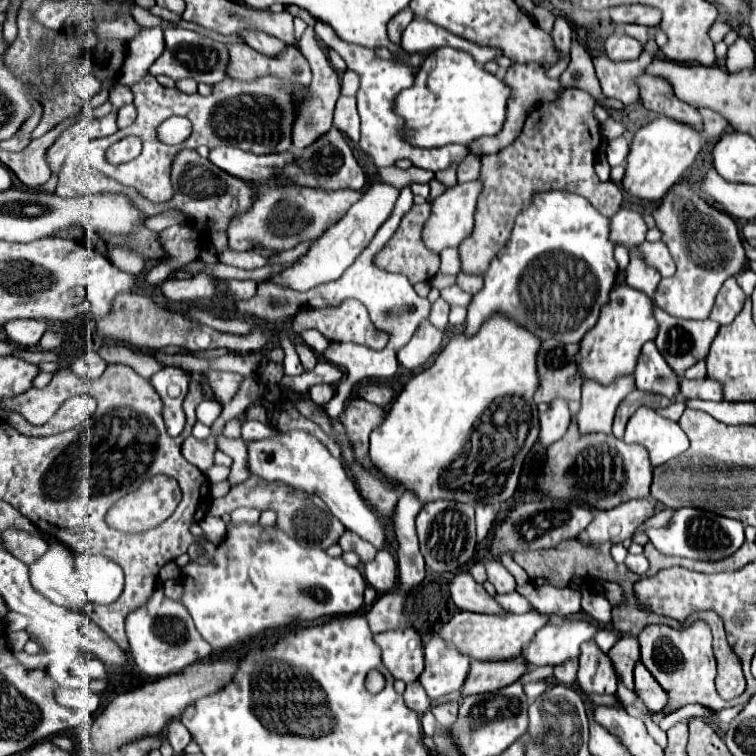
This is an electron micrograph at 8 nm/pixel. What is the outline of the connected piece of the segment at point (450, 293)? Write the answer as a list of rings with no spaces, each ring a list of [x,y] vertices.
[[[451,285],[447,289],[441,289],[441,297],[449,305],[463,305],[463,307],[467,307],[471,303],[471,299],[473,299],[473,295],[467,293],[467,291],[463,291],[459,285]]]

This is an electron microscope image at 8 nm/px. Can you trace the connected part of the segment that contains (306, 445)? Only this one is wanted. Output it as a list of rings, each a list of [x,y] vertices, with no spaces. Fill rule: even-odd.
[[[289,431],[289,433],[279,433],[275,439],[251,441],[249,443],[249,471],[267,481],[283,481],[295,489],[303,489],[309,495],[321,497],[331,509],[331,513],[345,525],[345,529],[373,543],[375,549],[383,549],[387,545],[385,521],[361,497],[353,479],[347,475],[345,465],[333,459],[329,451],[313,435],[303,433],[303,431]]]

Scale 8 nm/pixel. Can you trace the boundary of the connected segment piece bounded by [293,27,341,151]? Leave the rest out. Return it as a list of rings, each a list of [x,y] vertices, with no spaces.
[[[307,27],[307,31],[304,31],[298,42],[298,47],[313,68],[313,79],[309,85],[309,93],[313,93],[313,105],[299,105],[297,107],[297,125],[293,125],[293,149],[301,151],[307,145],[311,145],[317,137],[321,137],[323,133],[327,133],[331,129],[333,109],[335,109],[335,101],[339,99],[339,87],[341,85],[339,85],[339,75],[331,67],[325,51],[319,45],[313,27]]]

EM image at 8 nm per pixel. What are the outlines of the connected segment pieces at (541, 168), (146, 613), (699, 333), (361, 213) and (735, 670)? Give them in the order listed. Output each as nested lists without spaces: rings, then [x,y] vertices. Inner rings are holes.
[[[577,87],[565,89],[561,99],[553,101],[553,105],[541,105],[541,109],[533,109],[529,113],[521,135],[495,155],[481,157],[481,181],[483,193],[479,197],[479,205],[475,211],[475,229],[471,237],[461,241],[461,269],[467,273],[483,275],[489,261],[495,253],[507,243],[515,215],[529,207],[533,193],[549,191],[549,189],[567,189],[573,193],[581,193],[601,209],[607,217],[613,217],[623,203],[623,193],[613,181],[601,183],[593,171],[595,153],[601,145],[601,127],[593,117],[595,99]]]
[[[157,585],[149,603],[145,603],[141,609],[133,611],[127,617],[127,637],[129,637],[129,653],[133,663],[139,667],[141,673],[153,679],[179,673],[187,665],[203,661],[211,655],[211,645],[203,641],[187,609],[179,605],[179,601],[167,599],[163,595],[161,585]]]
[[[655,307],[655,319],[659,323],[659,333],[655,339],[657,349],[673,365],[673,371],[683,375],[685,369],[703,361],[709,355],[711,343],[719,331],[719,325],[711,319],[687,321],[677,319]]]
[[[380,182],[372,183],[363,193],[362,198],[345,213],[345,217],[335,227],[331,227],[319,241],[315,241],[311,245],[311,249],[307,251],[305,257],[301,257],[291,269],[287,269],[279,275],[273,275],[271,279],[281,285],[289,285],[299,291],[305,291],[305,289],[311,289],[325,281],[333,281],[333,279],[341,277],[341,273],[355,261],[357,253],[361,253],[361,249],[365,249],[365,245],[373,239],[379,225],[382,225],[391,215],[399,193],[400,190],[392,185]]]
[[[703,611],[699,613],[699,619],[705,619],[713,631],[713,651],[717,659],[717,693],[723,699],[735,699],[745,691],[745,677],[741,671],[741,661],[733,653],[733,649],[727,643],[727,635],[723,629],[723,621],[715,611]]]

